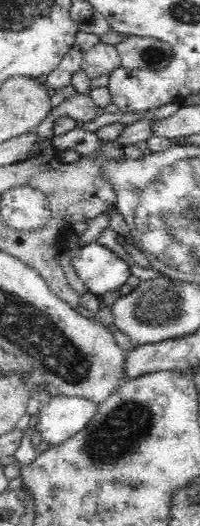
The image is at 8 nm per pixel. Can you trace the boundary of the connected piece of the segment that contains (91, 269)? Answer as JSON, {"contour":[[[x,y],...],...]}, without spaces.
{"contour":[[[96,241],[71,250],[70,264],[87,290],[96,296],[118,290],[132,275],[126,260]]]}

